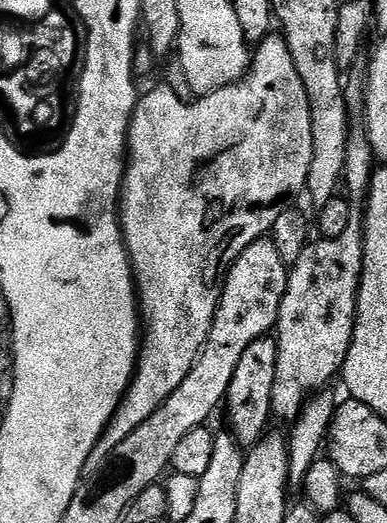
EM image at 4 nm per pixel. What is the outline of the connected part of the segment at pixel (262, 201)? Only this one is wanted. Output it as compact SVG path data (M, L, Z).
M271 33L263 42L256 44L255 50L251 55L251 62L248 71L238 83L227 85L218 91L212 91L210 95L203 95L194 98L190 103L184 103L166 85L153 87L149 92L142 94L138 98L133 116L129 122L129 137L127 140L127 154L125 157L125 176L121 182L121 201L119 204L119 218L121 220L121 232L125 238L125 248L129 250L129 264L133 267L133 281L137 293L139 304L139 318L143 324L143 334L139 339L139 350L137 353L137 367L133 371L133 380L129 382L129 388L125 391L117 412L111 417L107 429L99 437L99 441L91 449L87 461L83 465L81 483L88 485L89 482L97 480L97 474L101 472L101 467L107 462L107 457L111 457L113 450L117 448L129 434L135 433L179 385L191 373L203 345L207 341L207 333L211 333L211 321L217 312L217 306L221 300L221 288L225 281L225 274L229 272L229 266L251 245L262 237L270 234L271 228L275 225L275 217L283 210L286 202L285 195L293 195L299 191L299 171L297 175L297 139L289 132L289 87L300 88L299 73L295 70L295 61L291 57L291 49L287 49L285 36L281 33Z

